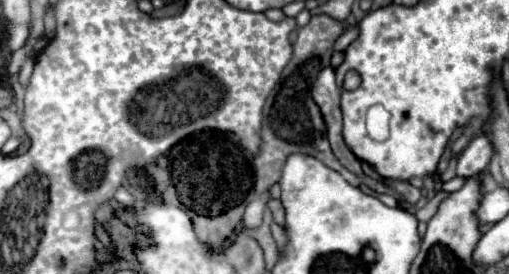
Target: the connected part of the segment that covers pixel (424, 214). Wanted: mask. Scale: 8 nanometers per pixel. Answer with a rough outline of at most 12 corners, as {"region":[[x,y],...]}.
{"region":[[437,192],[421,210],[415,212],[419,222],[429,222],[445,192]]}

